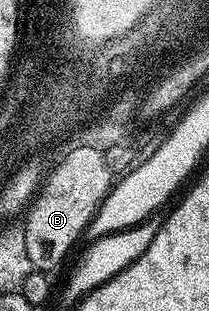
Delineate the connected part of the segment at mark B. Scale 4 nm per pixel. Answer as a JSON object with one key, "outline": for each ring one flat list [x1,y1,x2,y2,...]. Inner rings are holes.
{"outline":[[73,147,66,152,67,155,59,161,55,169,49,172,41,186,40,192,30,205,25,214,24,234,27,239,28,257,31,258,31,265,34,269,47,273,53,272,53,267,58,267,66,259,66,254,74,247,74,242,85,236,86,227,93,221,98,207,106,199,106,194,110,192,112,186,112,168,106,158,105,150,94,147]]}

